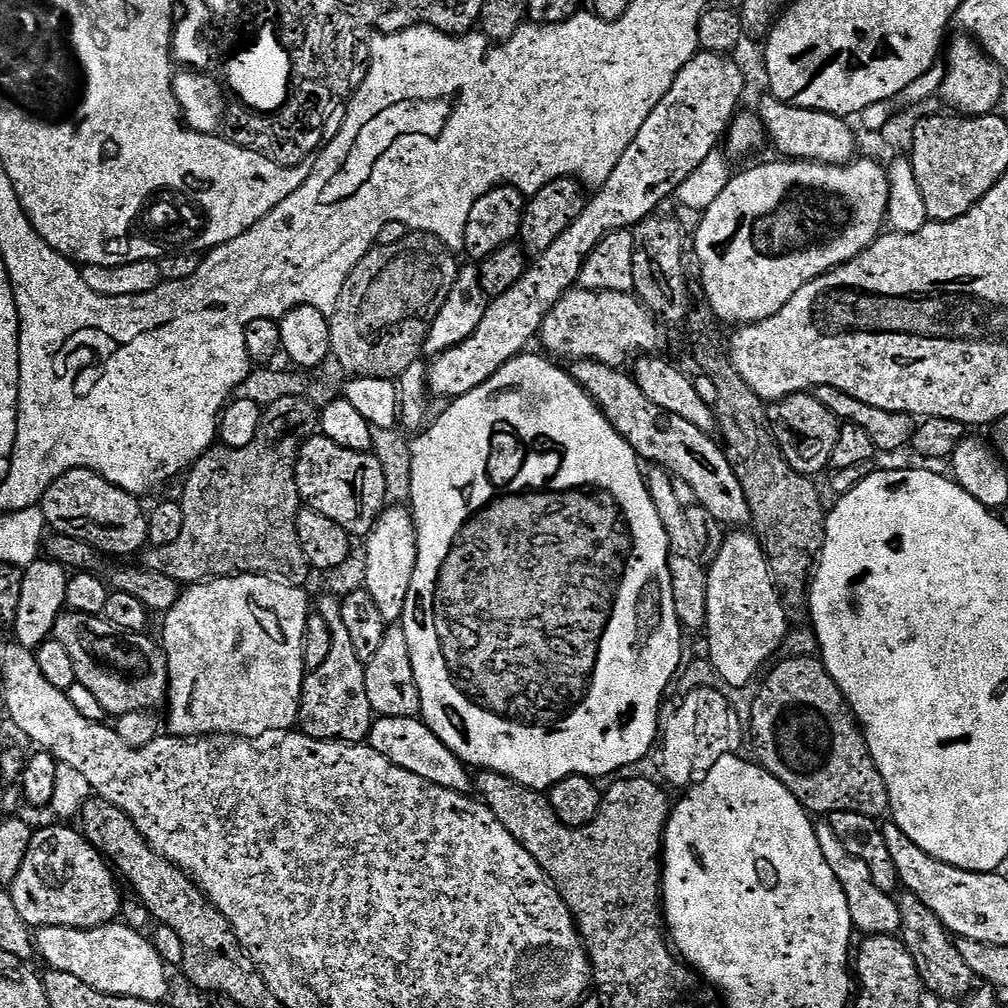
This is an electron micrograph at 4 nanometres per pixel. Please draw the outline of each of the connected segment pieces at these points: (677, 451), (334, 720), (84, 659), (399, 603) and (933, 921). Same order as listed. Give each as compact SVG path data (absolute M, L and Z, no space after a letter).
M597 360L575 361L570 371L592 395L593 402L600 407L614 430L630 442L641 461L667 469L677 480L690 482L697 505L710 510L720 524L732 530L744 530L751 525L752 515L746 494L742 494L742 482L738 482L730 466L728 453L709 433L698 430L698 426L694 426L694 422L686 422L686 418L678 418L678 414L664 413L654 406L654 402L642 394L635 379L629 373L627 376L627 371L611 368Z
M332 596L322 597L318 614L326 622L326 626L330 626L330 655L326 662L322 662L322 666L318 666L318 670L305 675L300 695L299 731L315 740L363 745L374 723L370 698L366 698L365 661L358 658L354 642L342 622L340 600Z
M65 610L61 612L58 622L54 626L52 636L66 651L74 662L74 674L76 683L86 686L91 694L98 698L102 704L102 710L109 717L115 718L122 714L134 714L135 712L152 712L156 708L163 709L168 698L168 663L163 647L156 644L148 637L148 634L136 634L131 637L132 648L120 644L121 637L112 625L107 624L100 616L87 616L81 612Z
M385 507L376 519L376 525L366 537L364 548L363 587L374 598L378 614L386 622L400 622L404 619L406 594L410 594L410 578L414 578L414 566L418 558L416 545L416 521L407 507Z
M901 891L898 896L900 905L900 932L906 950L913 956L917 964L921 982L929 993L941 996L944 1000L963 1001L977 983L976 976L966 966L962 954L958 954L958 946L951 932L940 923L938 914L930 910L914 894Z

